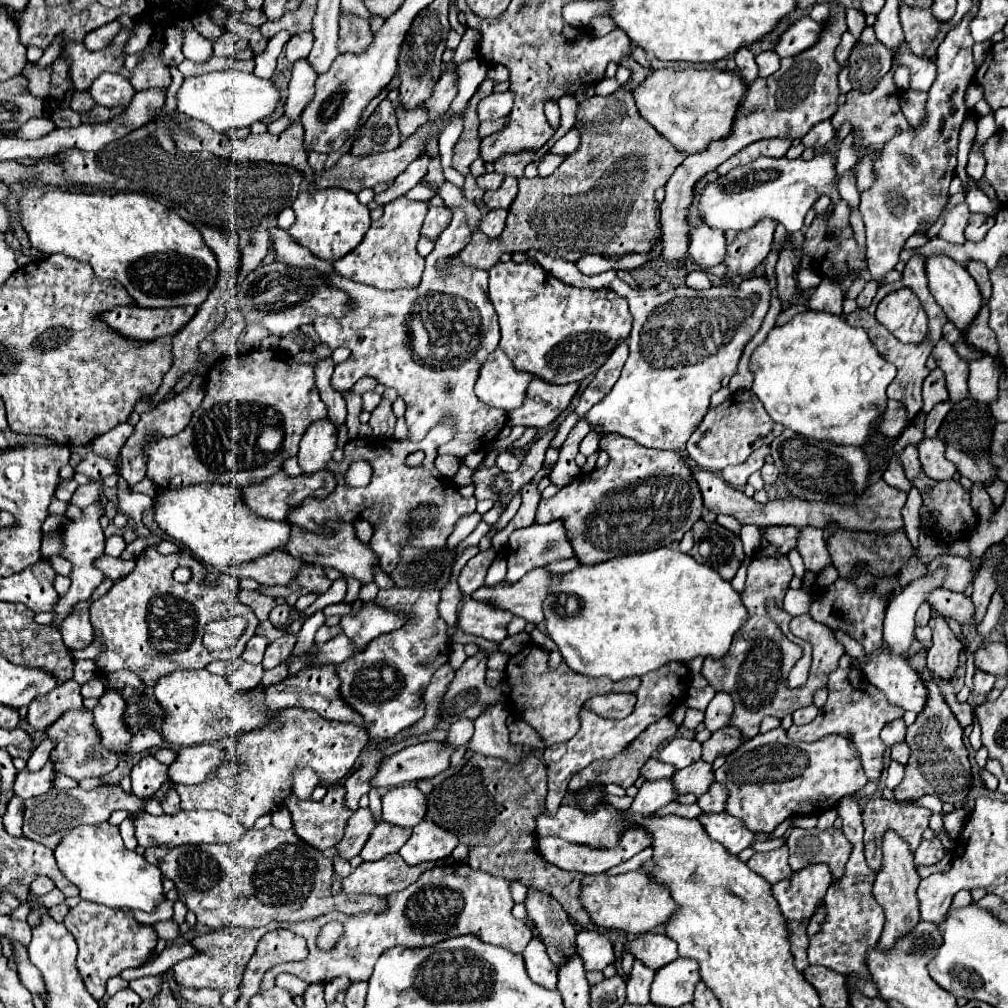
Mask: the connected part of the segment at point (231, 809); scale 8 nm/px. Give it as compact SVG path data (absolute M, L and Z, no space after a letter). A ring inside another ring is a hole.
M283 709L275 713L279 725L275 729L263 729L263 733L247 733L241 737L235 751L225 753L231 759L243 761L241 773L229 767L227 761L211 775L209 781L195 787L179 785L181 807L191 809L217 809L237 817L247 829L253 827L255 819L273 813L281 807L283 799L291 793L291 769L299 765L309 765L318 775L323 785L333 785L341 781L345 773L351 773L359 753L367 745L367 731L355 723L341 723L323 719L315 711L305 709Z

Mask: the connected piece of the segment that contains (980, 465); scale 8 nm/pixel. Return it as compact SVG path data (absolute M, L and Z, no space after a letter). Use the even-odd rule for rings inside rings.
M967 397L963 401L955 403L953 409L943 419L937 435L947 447L945 457L957 467L957 471L963 477L967 477L971 481L979 481L979 483L985 483L985 481L997 477L997 471L993 469L993 465L989 463L989 457L987 457L987 449L989 449L989 441L991 441L991 433L993 433L995 423L997 421L991 417L989 405L975 401L973 397Z

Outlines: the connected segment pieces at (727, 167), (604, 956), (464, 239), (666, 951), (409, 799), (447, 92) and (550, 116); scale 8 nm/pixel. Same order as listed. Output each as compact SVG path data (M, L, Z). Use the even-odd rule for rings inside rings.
M767 139L767 141L757 141L755 145L747 145L747 149L741 149L731 161L725 161L719 169L717 175L725 177L731 169L741 167L757 157L785 157L785 153L791 147L791 139Z
M583 929L577 933L577 953L587 971L603 971L615 961L609 937L597 929Z
M453 207L453 221L441 233L435 243L433 253L425 259L423 281L417 289L399 291L379 291L375 287L365 287L339 277L331 263L311 257L307 249L291 241L289 233L275 227L269 229L273 237L273 247L277 261L295 267L315 267L339 285L347 289L355 301L355 309L335 321L333 317L321 317L315 321L317 337L331 351L337 347L347 347L350 357L335 366L331 387L339 393L351 389L361 377L373 377L385 387L393 387L397 395L405 401L405 421L411 433L411 441L421 441L429 429L437 425L437 419L451 415L455 425L455 437L439 447L439 455L465 457L471 451L487 451L487 447L497 439L499 431L505 427L507 413L485 405L473 393L475 377L487 355L499 345L499 325L497 313L487 297L487 271L469 267L459 261L457 245L467 245L471 241L471 229L461 207ZM449 259L449 273L439 273L437 263ZM417 325L425 325L429 343L433 347L433 359L417 359Z
M645 933L641 937L627 939L625 949L637 961L641 961L645 967L649 967L653 971L661 969L663 965L667 965L679 957L675 941L667 939L663 933Z
M399 785L383 795L383 821L399 827L415 827L427 813L425 795L417 785Z
M449 63L449 73L443 73L439 77L439 81L435 83L433 87L433 93L431 97L425 101L425 107L427 107L427 113L429 113L429 119L437 119L441 115L445 115L445 111L449 109L451 101L455 99L455 67Z
M555 101L545 103L545 115L547 115L547 121L551 123L551 127L557 129L559 127L559 105Z

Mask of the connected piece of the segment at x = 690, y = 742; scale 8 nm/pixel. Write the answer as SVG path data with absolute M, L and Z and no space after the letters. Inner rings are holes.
M675 737L663 747L663 751L659 753L659 759L675 765L677 769L685 769L701 759L701 743L695 739Z

